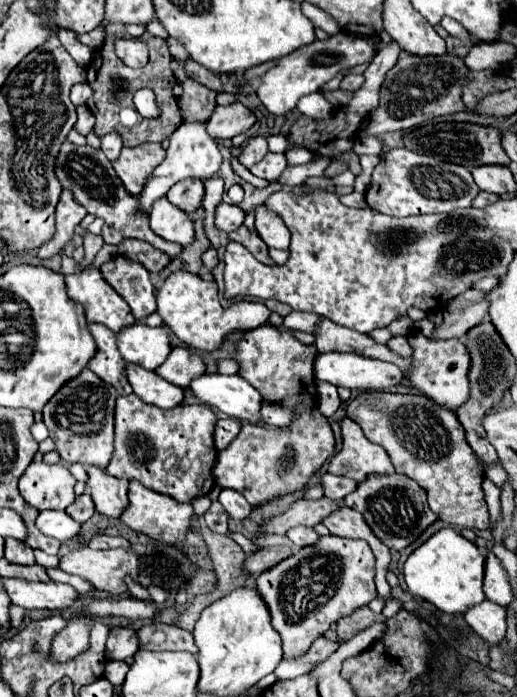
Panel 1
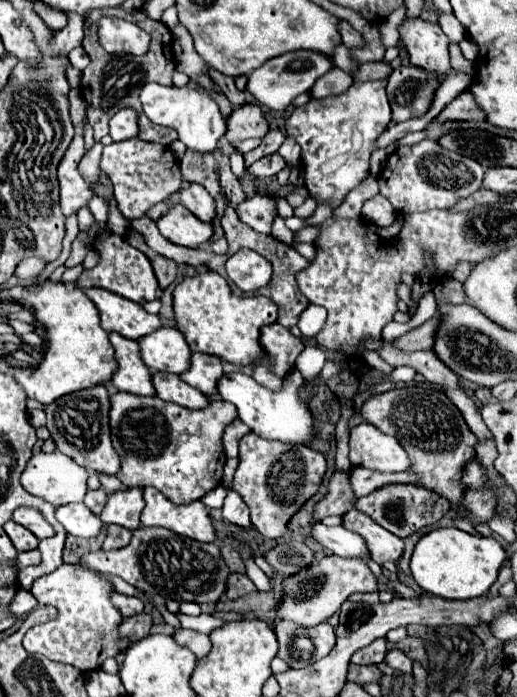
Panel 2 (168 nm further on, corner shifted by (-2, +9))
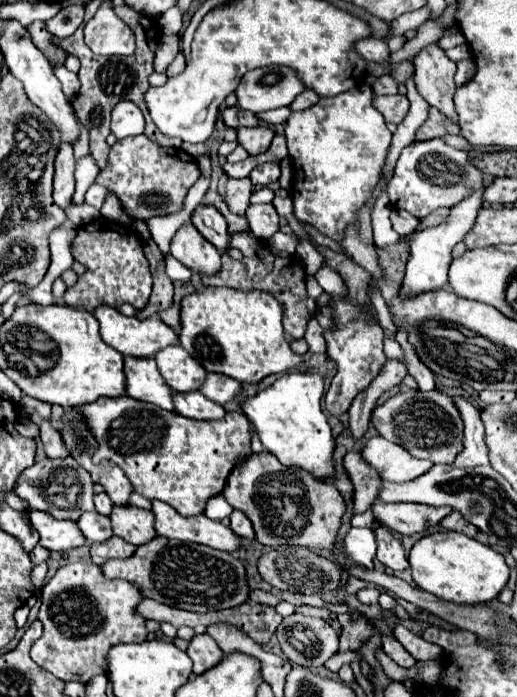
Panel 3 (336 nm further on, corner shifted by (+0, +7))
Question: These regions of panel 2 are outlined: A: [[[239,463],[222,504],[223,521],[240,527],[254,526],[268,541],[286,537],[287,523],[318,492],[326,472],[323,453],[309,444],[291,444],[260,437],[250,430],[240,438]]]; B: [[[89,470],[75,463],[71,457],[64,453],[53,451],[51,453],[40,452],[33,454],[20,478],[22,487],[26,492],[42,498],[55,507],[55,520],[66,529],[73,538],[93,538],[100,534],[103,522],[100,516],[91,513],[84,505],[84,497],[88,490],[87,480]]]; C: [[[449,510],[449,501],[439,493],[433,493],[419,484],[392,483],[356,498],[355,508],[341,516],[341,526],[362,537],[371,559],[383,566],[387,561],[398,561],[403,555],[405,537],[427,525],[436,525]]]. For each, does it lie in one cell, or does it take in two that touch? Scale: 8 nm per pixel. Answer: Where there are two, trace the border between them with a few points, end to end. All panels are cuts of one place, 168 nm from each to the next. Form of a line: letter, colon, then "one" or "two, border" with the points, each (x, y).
A: two, border (230, 489), (234, 490), (247, 506), (251, 525)
B: two, border (82, 502), (75, 501), (59, 504), (55, 507)
C: two, border (355, 508), (368, 514), (402, 540)

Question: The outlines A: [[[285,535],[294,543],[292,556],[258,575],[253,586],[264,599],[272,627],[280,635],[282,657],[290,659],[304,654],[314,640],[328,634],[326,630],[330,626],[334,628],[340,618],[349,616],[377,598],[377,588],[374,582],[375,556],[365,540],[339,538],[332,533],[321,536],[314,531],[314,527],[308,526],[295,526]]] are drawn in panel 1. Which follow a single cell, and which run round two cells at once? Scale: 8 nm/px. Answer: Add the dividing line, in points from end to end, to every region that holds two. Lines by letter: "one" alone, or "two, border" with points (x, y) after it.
A: two, border (321, 536), (311, 545), (294, 550)

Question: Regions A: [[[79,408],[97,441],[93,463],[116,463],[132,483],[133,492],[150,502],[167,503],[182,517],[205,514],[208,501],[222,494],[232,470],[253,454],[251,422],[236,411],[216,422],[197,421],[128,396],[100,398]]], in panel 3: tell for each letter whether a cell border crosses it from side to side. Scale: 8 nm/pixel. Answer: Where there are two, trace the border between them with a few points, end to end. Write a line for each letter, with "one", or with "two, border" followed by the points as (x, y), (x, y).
A: one

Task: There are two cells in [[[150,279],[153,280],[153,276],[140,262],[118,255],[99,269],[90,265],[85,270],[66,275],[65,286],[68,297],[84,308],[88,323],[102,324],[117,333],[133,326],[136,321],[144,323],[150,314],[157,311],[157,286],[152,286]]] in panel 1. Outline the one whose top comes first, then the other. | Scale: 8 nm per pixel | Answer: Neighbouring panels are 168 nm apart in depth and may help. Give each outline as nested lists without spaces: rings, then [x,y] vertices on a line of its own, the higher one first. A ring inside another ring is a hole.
[[[118,255],[102,264],[99,270],[105,283],[127,302],[137,322],[144,323],[157,311],[157,286],[152,286],[153,276],[140,262]]]
[[[93,265],[85,268],[85,270],[66,275],[65,286],[68,297],[80,303],[84,308],[88,323],[102,324],[115,333],[121,329],[126,329],[127,326],[133,326],[133,324],[136,323],[137,320],[134,319],[127,302],[117,294],[116,290],[113,290],[112,286],[105,283],[100,270],[96,269]]]

